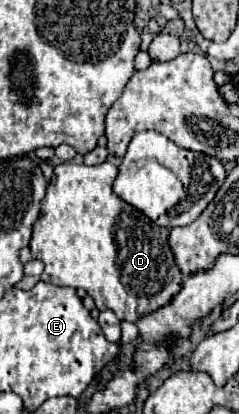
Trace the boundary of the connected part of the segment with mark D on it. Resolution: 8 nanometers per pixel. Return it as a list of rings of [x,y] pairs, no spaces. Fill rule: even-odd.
[[[63,162],[55,166],[53,178],[47,186],[47,196],[41,200],[41,214],[33,226],[29,242],[31,256],[45,264],[41,274],[43,282],[55,286],[83,288],[95,300],[99,310],[113,310],[121,322],[137,322],[141,316],[153,314],[167,306],[183,288],[183,274],[175,264],[175,256],[167,242],[169,230],[157,226],[143,212],[123,202],[113,194],[111,186],[117,178],[117,166],[103,162],[99,166],[85,166]],[[119,282],[125,292],[119,292]]]

